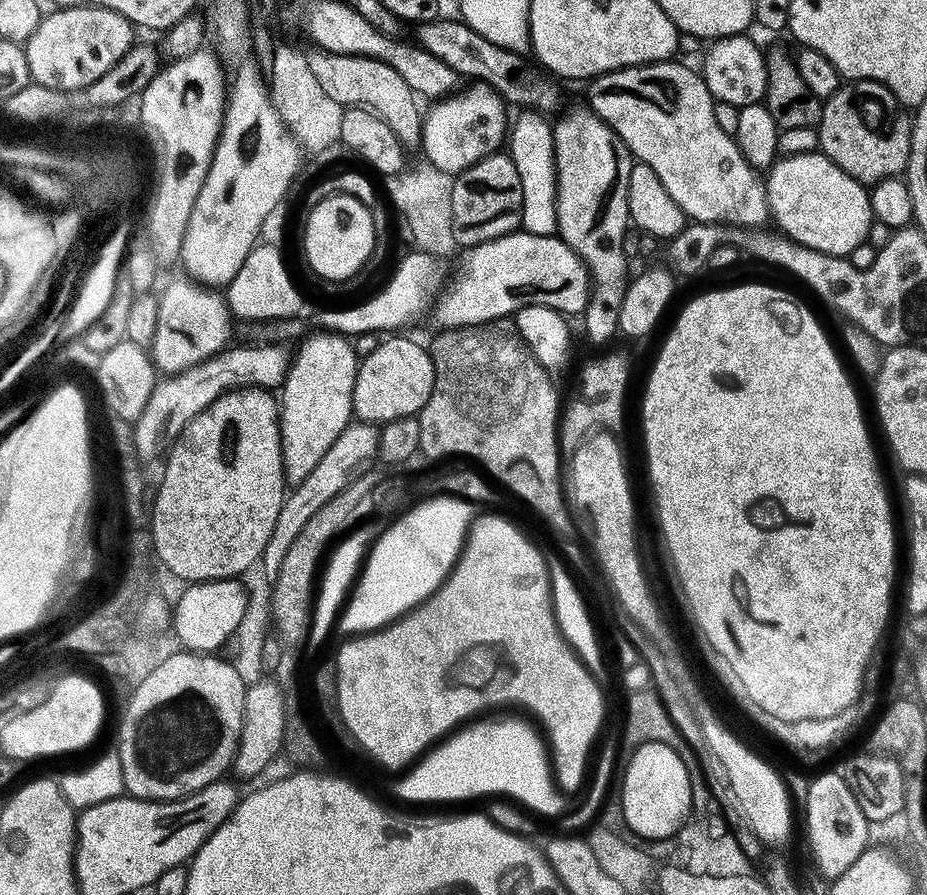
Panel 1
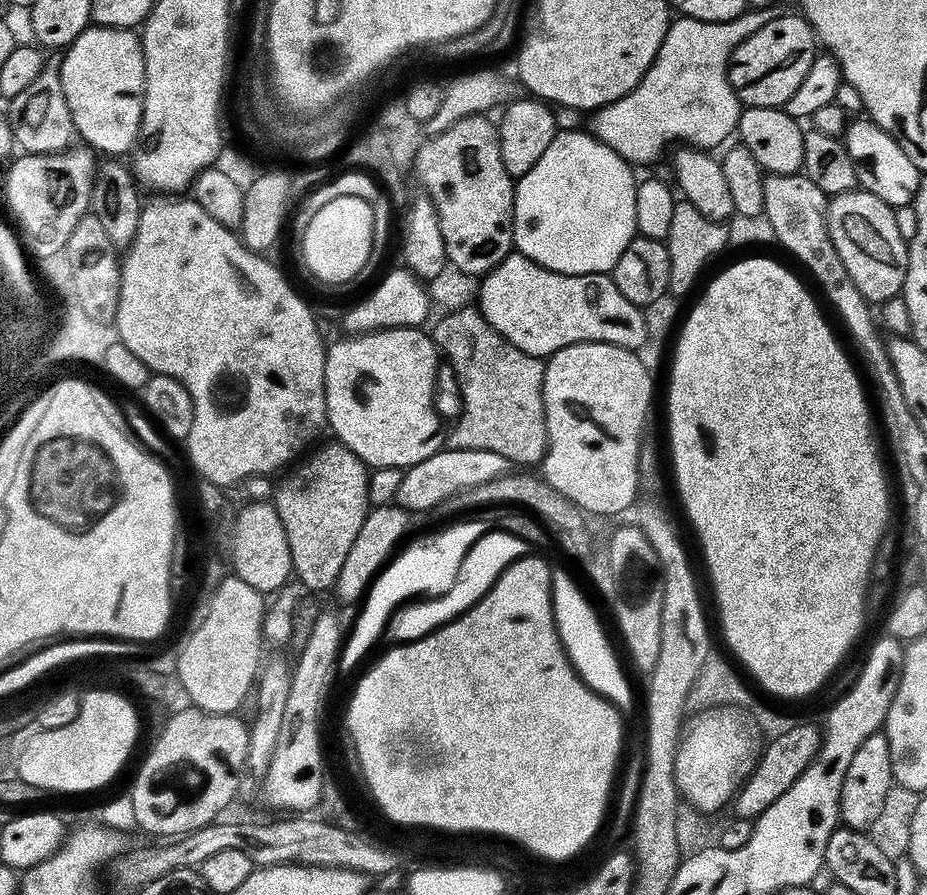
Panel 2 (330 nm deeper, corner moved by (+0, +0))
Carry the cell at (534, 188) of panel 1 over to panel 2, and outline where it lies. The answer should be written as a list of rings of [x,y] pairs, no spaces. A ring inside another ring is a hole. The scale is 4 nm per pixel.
[[[557,131],[556,137],[546,146],[542,158],[530,166],[526,175],[515,181],[514,222],[512,239],[515,251],[521,252],[536,264],[562,274],[611,273],[612,267],[622,258],[622,250],[638,234],[634,198],[637,177],[632,177],[633,165],[624,160],[610,146],[584,132]]]

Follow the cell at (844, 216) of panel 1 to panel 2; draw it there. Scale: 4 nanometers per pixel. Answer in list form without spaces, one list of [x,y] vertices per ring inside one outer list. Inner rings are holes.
[[[853,190],[831,197],[828,202],[828,233],[846,266],[846,274],[854,278],[858,290],[873,305],[901,295],[906,282],[908,241],[898,234],[894,209],[872,192]]]

